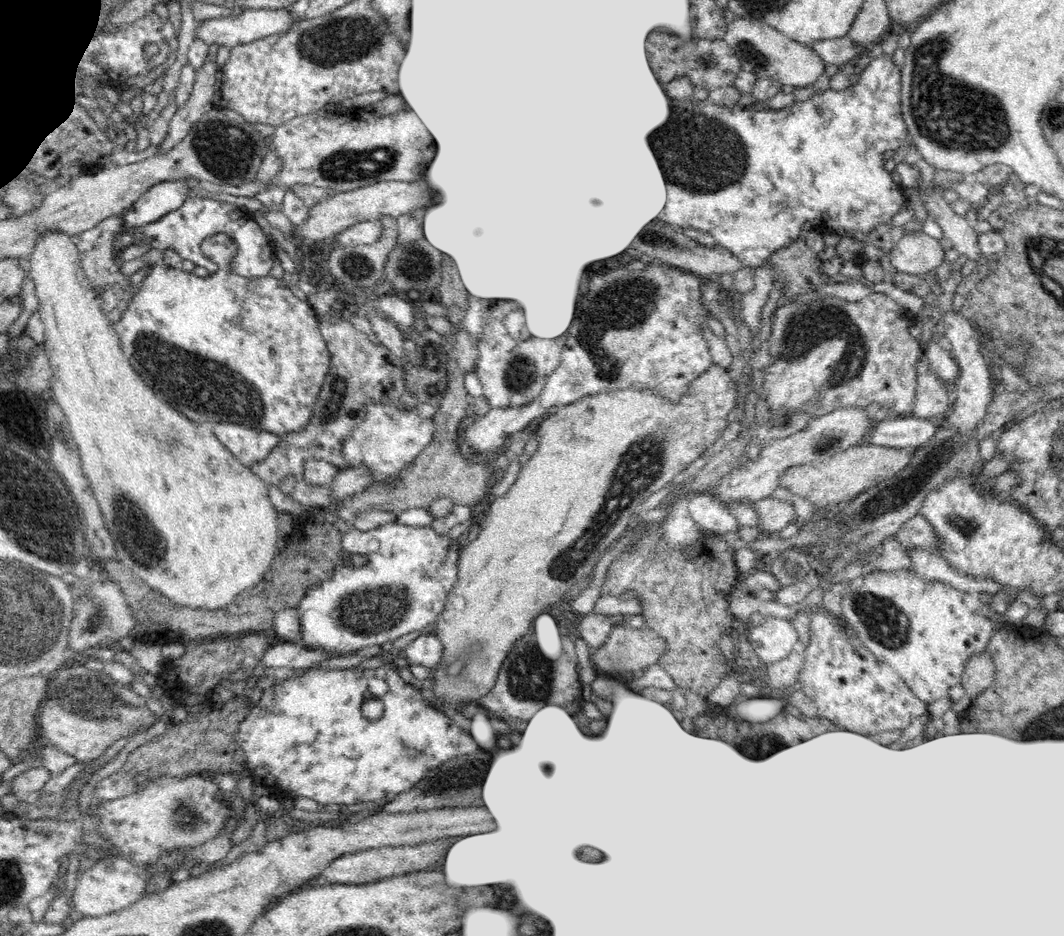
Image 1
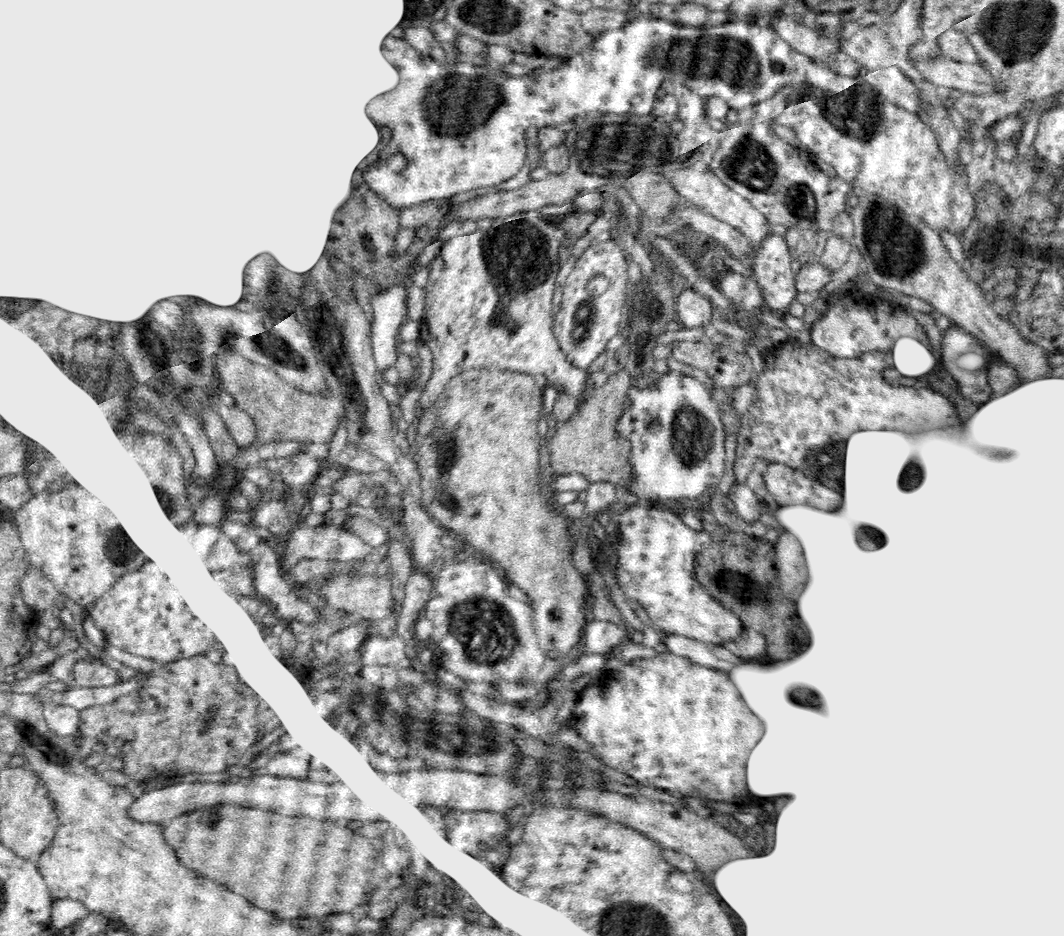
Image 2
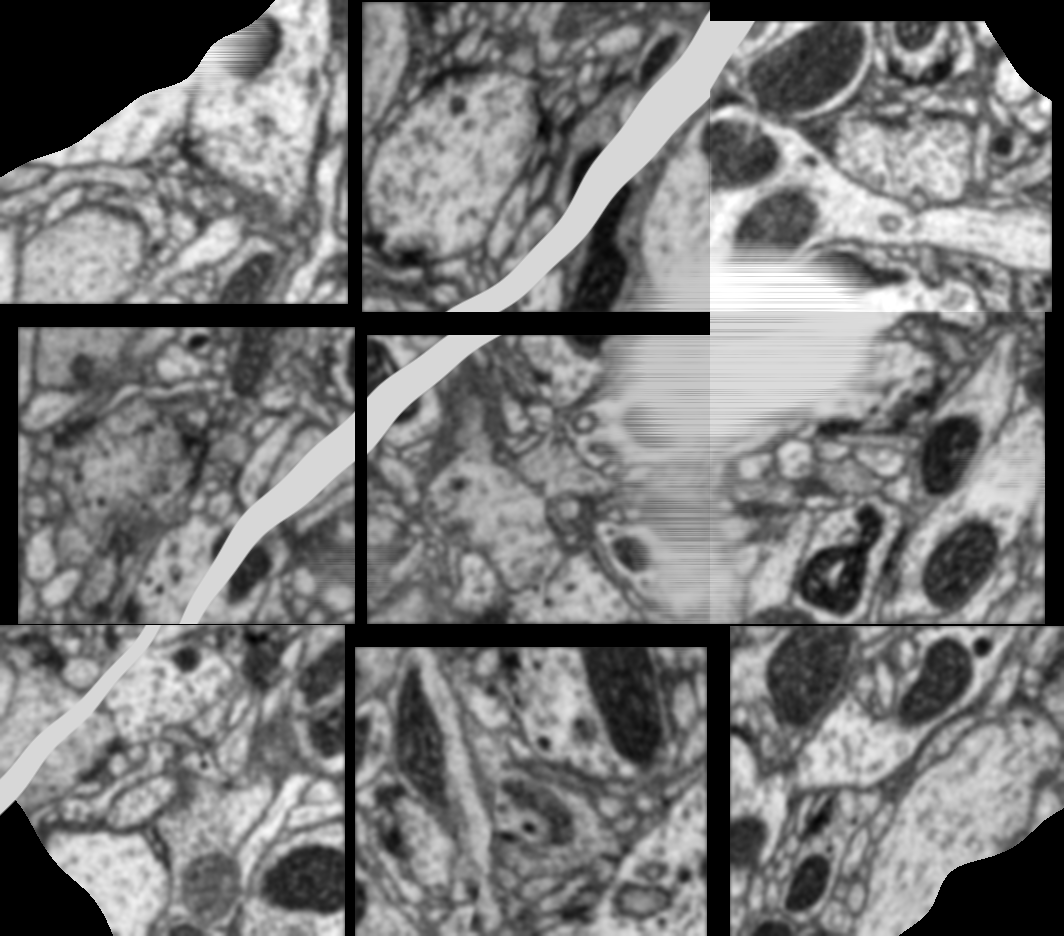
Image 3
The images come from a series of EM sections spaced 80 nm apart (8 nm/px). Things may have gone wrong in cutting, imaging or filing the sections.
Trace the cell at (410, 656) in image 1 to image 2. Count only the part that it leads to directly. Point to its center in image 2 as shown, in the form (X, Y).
(603, 638)

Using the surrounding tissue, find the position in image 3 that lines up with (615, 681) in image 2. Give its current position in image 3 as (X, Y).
(425, 248)

